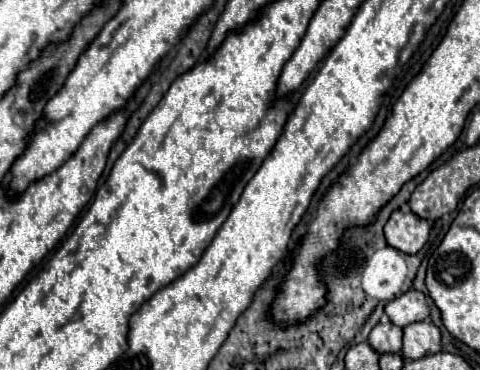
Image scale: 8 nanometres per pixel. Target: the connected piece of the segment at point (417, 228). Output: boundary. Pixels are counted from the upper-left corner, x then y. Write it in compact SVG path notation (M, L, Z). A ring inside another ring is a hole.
M397 210L385 224L385 238L391 248L403 254L417 254L429 238L429 226L413 212Z

